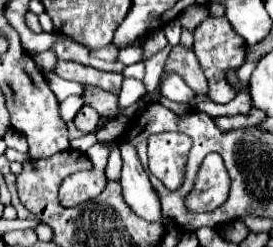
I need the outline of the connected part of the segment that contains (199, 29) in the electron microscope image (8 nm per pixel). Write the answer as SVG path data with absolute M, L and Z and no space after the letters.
M208 16L204 22L200 22L194 30L194 53L196 54L204 74L206 74L206 80L208 80L208 86L210 86L210 92L208 92L208 98L212 102L218 102L218 104L226 104L230 102L236 94L234 94L234 88L226 82L224 74L226 70L230 68L240 68L244 64L244 56L246 56L246 44L244 40L240 40L240 36L236 34L236 30L232 28L232 24L228 22L226 16L220 16L220 18L214 18L214 16Z

